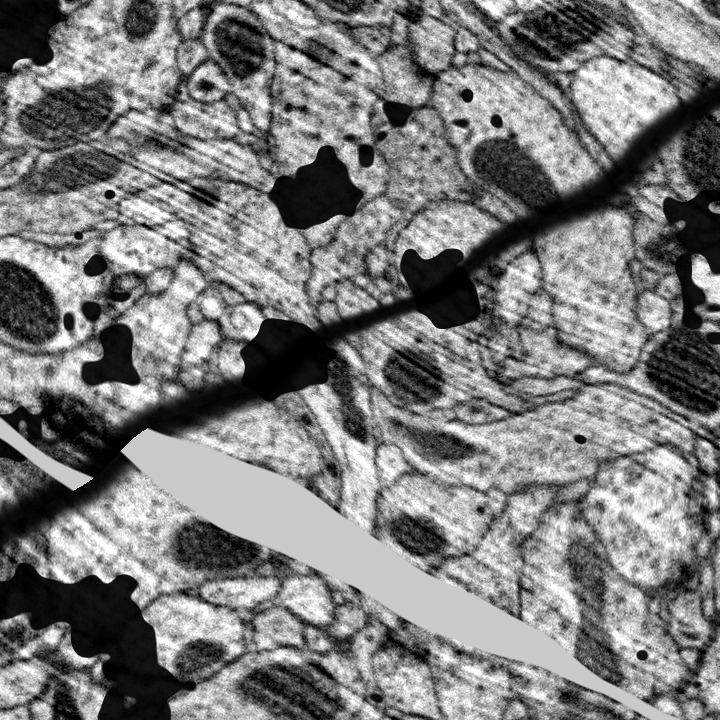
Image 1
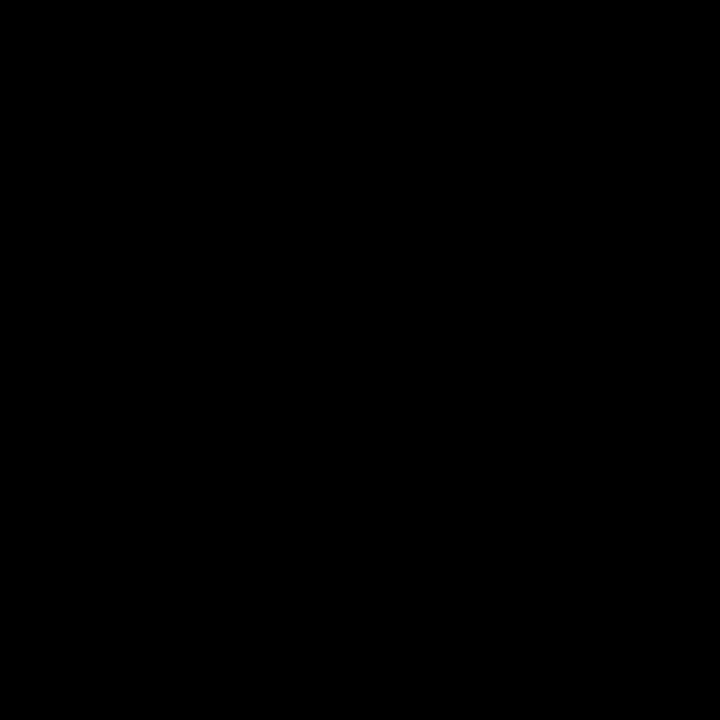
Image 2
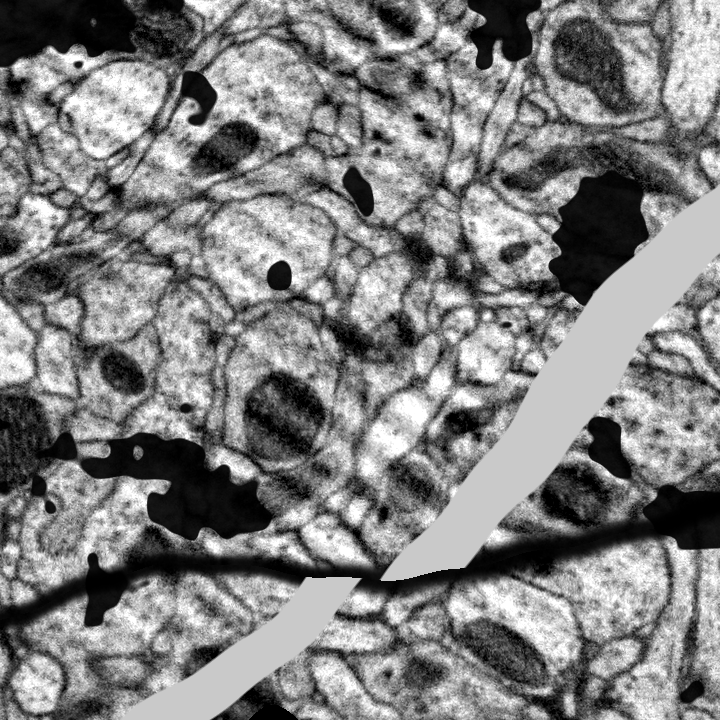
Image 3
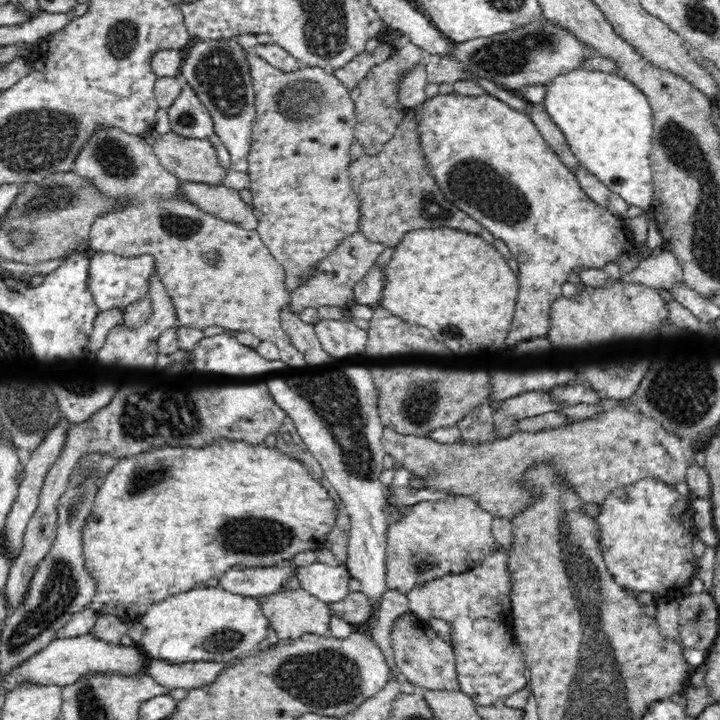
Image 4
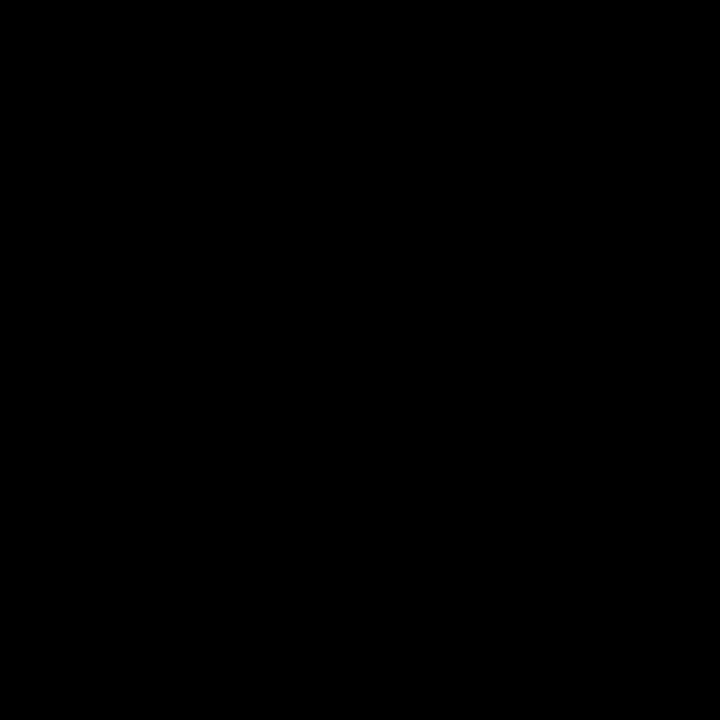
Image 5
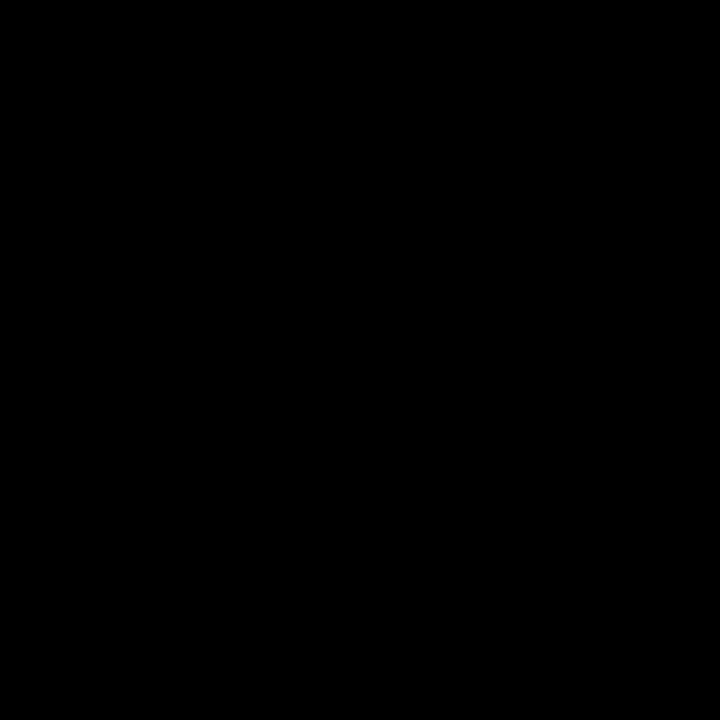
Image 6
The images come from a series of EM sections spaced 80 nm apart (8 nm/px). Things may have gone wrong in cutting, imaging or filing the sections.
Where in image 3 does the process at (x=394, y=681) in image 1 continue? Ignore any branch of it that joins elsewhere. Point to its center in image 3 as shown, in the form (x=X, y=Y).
(x=293, y=677)

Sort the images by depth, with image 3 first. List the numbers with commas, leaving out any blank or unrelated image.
3, 1, 4

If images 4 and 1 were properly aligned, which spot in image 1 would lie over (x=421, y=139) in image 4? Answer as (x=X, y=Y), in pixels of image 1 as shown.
(x=452, y=113)

